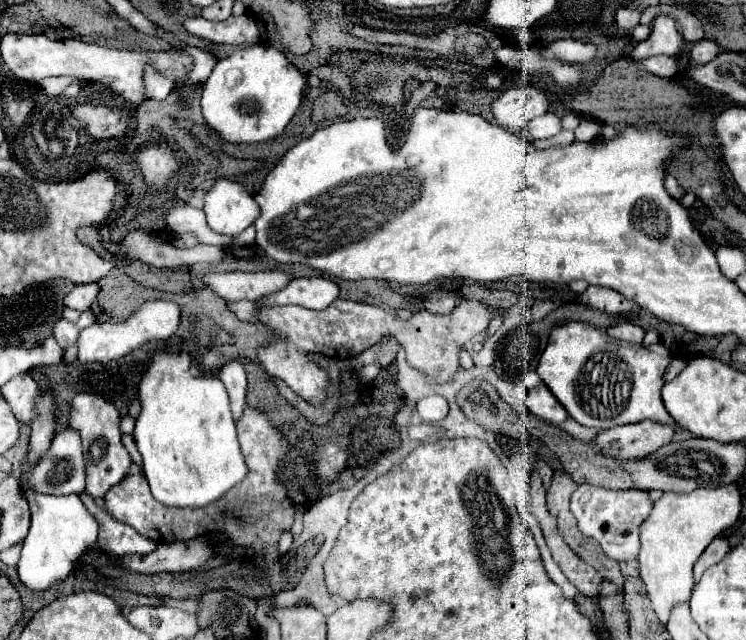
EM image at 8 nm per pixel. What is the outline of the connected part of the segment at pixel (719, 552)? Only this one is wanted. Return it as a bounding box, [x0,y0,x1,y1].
[694,535,730,581]

